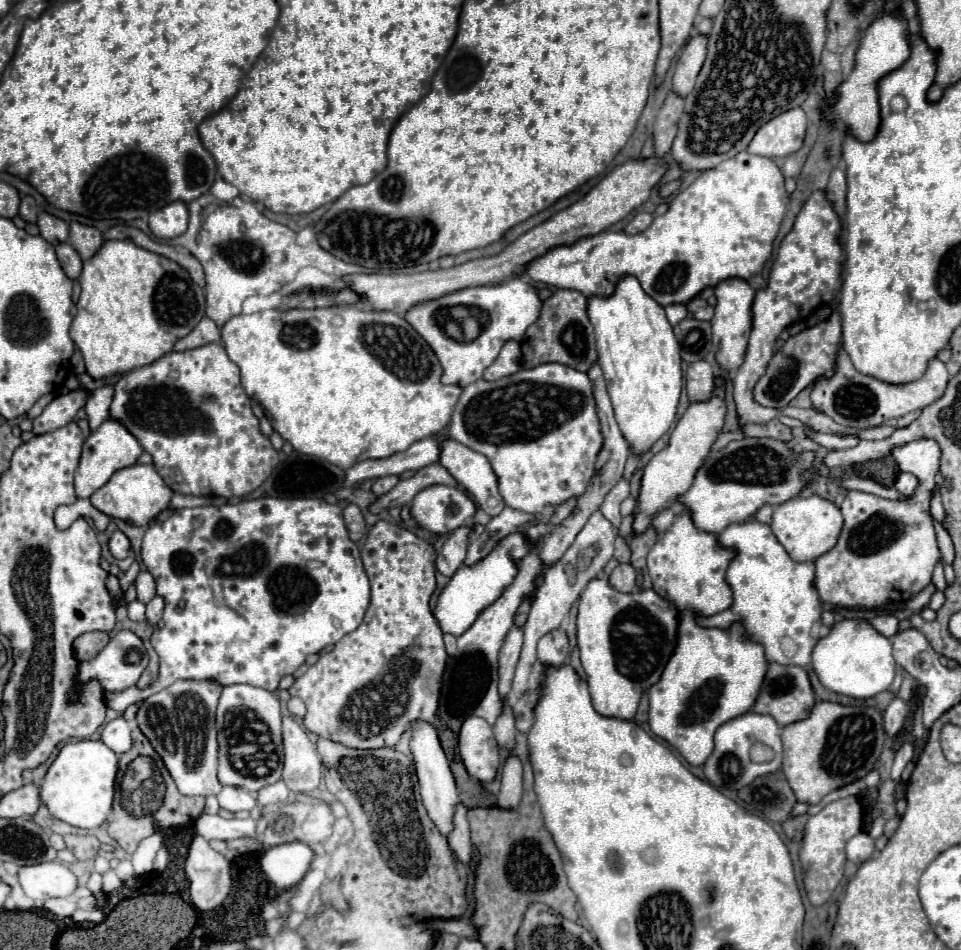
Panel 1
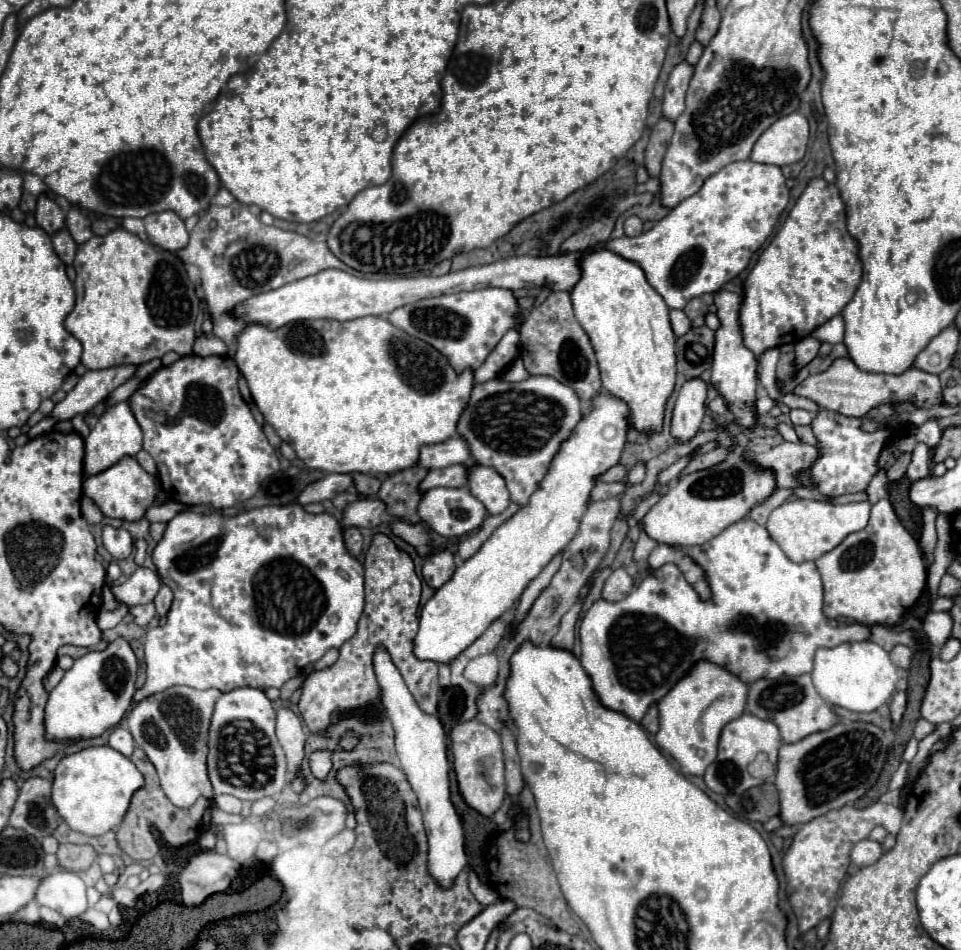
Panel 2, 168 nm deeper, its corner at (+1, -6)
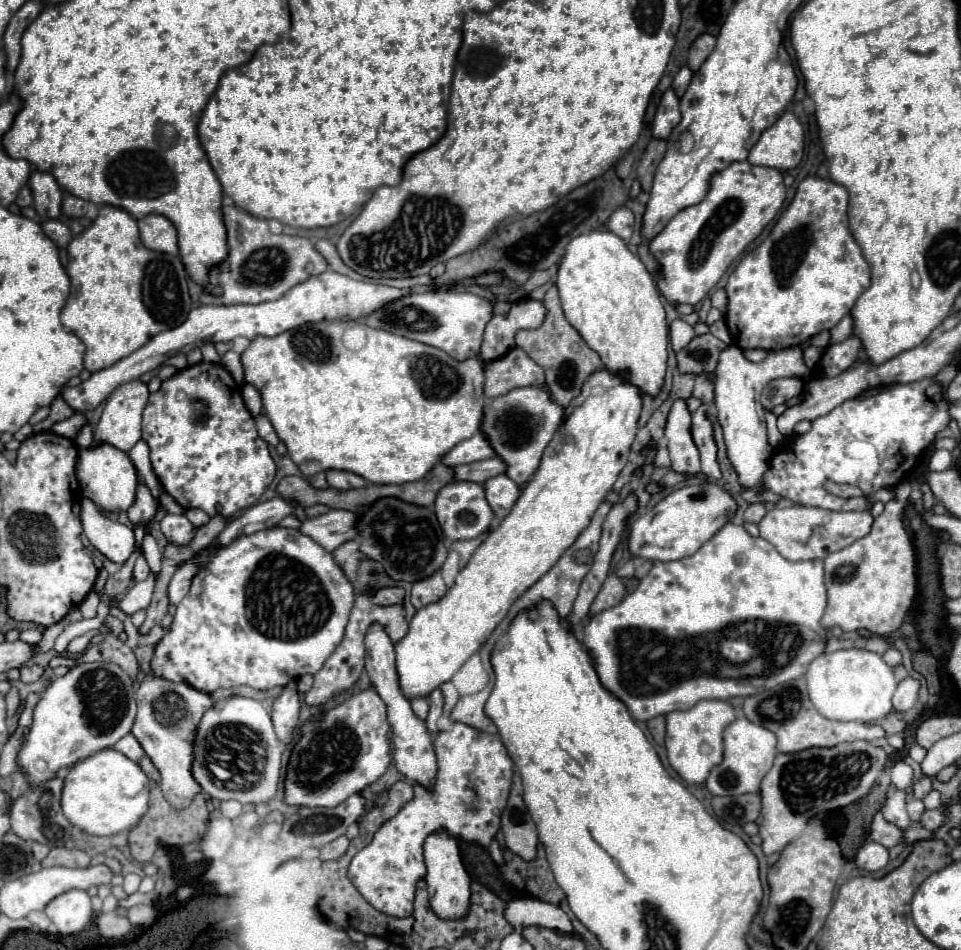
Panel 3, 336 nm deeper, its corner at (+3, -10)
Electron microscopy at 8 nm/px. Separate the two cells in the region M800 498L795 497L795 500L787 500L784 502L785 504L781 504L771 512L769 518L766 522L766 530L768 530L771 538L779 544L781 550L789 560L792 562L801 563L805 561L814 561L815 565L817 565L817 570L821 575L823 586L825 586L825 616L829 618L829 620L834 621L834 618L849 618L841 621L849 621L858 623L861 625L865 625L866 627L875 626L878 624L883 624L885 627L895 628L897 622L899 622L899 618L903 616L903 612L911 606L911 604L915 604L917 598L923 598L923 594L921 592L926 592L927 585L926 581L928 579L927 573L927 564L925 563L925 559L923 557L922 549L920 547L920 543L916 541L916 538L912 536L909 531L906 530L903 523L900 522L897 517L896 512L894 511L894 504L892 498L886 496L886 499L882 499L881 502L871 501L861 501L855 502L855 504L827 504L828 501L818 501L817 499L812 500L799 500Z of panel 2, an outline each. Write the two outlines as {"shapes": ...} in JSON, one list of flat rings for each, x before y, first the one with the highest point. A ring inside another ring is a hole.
{"shapes":[[[886,496,886,499,882,499,881,502,877,502,877,504,873,502,870,507,869,523,867,523,864,530,859,530,859,532,849,534,849,536,844,538,844,540,841,541,841,544,837,545,837,547,833,548,833,550,823,554,823,556,819,557,819,559,814,560,815,565,817,565,817,570,819,570,821,578,823,578,823,586,825,586,825,608,823,608,823,610,825,610,825,616,829,618,829,620,834,621,834,618,839,618,839,616,841,616,841,618,849,618,841,621,854,622,865,625,866,627,883,624,885,627,895,628,895,624,899,622,899,618,903,616,903,612,905,612,905,610,907,610,911,604,918,602,917,598,923,598,924,595,921,592,924,592,925,594,927,590,927,564,925,563,920,543,916,541,916,538,912,536,909,531,906,530,903,523,900,522,899,518,897,517,894,509,893,500,889,496]],[[787,500,771,512,766,522,771,538,779,544,781,550,792,562,814,561,823,554,841,544,849,534,864,530,870,518,871,501,855,502,855,504,827,504,828,501]]]}

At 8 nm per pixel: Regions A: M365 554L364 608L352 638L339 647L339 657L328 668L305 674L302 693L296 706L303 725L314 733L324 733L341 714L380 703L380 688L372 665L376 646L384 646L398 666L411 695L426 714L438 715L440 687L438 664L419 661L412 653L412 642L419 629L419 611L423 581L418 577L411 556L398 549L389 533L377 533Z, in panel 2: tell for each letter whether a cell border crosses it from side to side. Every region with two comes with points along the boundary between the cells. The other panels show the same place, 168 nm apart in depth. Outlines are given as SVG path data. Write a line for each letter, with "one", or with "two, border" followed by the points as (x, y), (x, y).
A: one

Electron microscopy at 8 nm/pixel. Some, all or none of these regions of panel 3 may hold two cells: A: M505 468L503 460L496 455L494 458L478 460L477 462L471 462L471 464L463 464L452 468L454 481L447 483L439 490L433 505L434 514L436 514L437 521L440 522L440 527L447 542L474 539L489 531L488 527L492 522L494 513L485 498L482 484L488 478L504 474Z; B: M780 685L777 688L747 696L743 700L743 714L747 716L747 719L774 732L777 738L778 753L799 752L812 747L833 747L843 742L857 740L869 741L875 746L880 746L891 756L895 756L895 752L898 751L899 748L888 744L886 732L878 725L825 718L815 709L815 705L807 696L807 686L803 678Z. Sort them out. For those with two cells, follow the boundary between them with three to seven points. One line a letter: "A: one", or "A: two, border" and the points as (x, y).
A: two, border (454, 481), (466, 480), (481, 484)
B: one

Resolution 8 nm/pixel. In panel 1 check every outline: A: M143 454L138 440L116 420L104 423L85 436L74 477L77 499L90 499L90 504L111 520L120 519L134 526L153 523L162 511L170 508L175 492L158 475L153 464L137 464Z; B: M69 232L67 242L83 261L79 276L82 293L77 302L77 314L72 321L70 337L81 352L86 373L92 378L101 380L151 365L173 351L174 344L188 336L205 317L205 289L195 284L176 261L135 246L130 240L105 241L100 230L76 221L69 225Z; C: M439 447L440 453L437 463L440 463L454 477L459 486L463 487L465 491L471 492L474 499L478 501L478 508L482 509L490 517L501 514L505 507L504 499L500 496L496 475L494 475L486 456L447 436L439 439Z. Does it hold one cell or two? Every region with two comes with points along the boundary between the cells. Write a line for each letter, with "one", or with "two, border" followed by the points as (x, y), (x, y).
A: two, border (136, 464), (134, 463), (119, 469), (89, 498)
B: two, border (104, 240), (95, 253), (83, 261)
C: one

